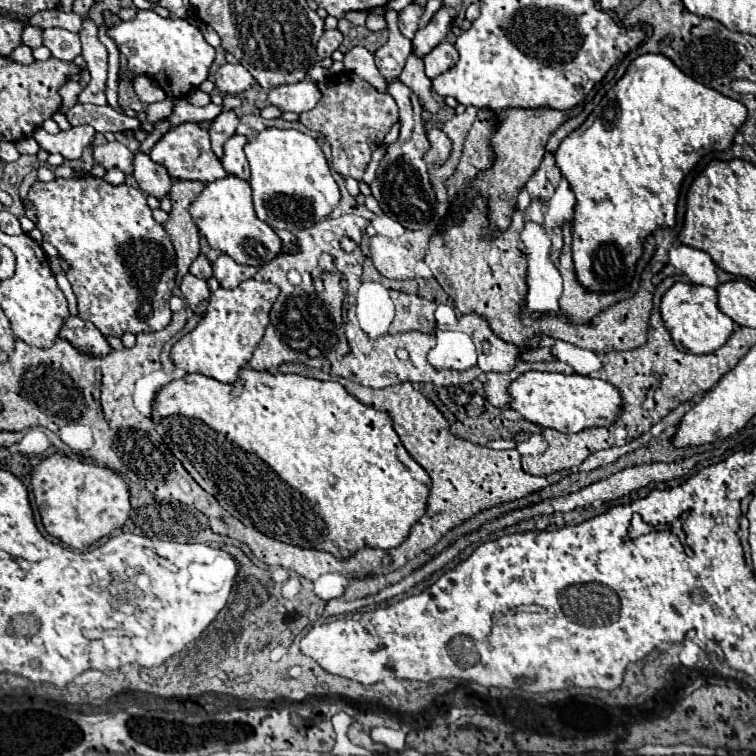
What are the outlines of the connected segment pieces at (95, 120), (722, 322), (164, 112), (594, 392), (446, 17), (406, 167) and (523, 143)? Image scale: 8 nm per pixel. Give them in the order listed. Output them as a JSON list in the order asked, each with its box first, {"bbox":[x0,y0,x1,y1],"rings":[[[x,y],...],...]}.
[{"bbox":[67,105,141,133],"rings":[[[73,105],[67,111],[71,125],[91,125],[99,133],[119,133],[127,129],[138,129],[141,122],[136,117],[125,117],[109,105]]]},{"bbox":[661,283,733,355],"rings":[[[675,283],[661,299],[661,319],[679,351],[707,355],[725,345],[733,331],[733,321],[719,311],[717,291],[703,285]]]},{"bbox":[147,97,173,123],"rings":[[[167,97],[167,99],[161,101],[161,103],[153,103],[153,105],[147,109],[147,121],[149,121],[149,123],[157,123],[157,121],[169,117],[169,115],[171,115],[171,109],[173,109],[173,99],[171,99],[171,97]]]},{"bbox":[507,371,621,433],"rings":[[[527,371],[519,375],[507,391],[513,411],[539,427],[551,427],[559,433],[579,433],[587,427],[609,425],[617,419],[617,413],[621,409],[621,395],[613,385],[577,373],[563,375],[547,371]]]},{"bbox":[413,7,451,57],"rings":[[[441,7],[435,15],[433,15],[433,19],[429,21],[429,25],[425,27],[425,29],[421,29],[421,31],[417,31],[415,33],[415,37],[413,37],[413,47],[415,47],[415,53],[417,55],[421,55],[421,57],[425,57],[431,49],[435,49],[441,41],[445,41],[445,35],[447,35],[447,31],[449,31],[449,25],[451,25],[451,13],[449,13],[449,7]]]},{"bbox":[369,79,437,231],"rings":[[[393,79],[387,85],[387,91],[397,101],[401,133],[399,133],[399,139],[389,145],[385,157],[379,163],[377,177],[369,187],[385,215],[399,221],[405,229],[417,231],[417,229],[423,229],[433,219],[435,209],[437,209],[437,199],[435,199],[433,185],[427,175],[427,165],[423,163],[423,155],[427,153],[427,147],[431,145],[427,143],[427,133],[423,129],[423,117],[421,117],[423,109],[421,109],[419,97],[401,79]]]},{"bbox":[469,107,569,233],"rings":[[[537,107],[537,109],[505,109],[499,113],[497,131],[493,135],[493,149],[495,149],[495,165],[489,171],[483,171],[481,177],[473,181],[469,191],[471,197],[487,195],[489,197],[489,221],[493,233],[501,233],[511,225],[511,217],[517,205],[519,189],[527,183],[527,179],[537,171],[539,163],[543,161],[545,143],[553,135],[553,131],[569,119],[569,111],[557,111],[551,107]]]}]

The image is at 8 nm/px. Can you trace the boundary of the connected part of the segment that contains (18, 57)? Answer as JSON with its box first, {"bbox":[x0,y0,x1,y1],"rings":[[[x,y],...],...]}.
{"bbox":[11,45,35,65],"rings":[[[19,45],[13,53],[11,53],[11,59],[15,59],[17,63],[23,63],[23,65],[31,65],[35,59],[31,55],[31,49],[27,45]]]}

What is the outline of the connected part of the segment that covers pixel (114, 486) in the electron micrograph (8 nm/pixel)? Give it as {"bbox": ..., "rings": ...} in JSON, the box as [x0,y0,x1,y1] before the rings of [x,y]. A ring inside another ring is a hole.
{"bbox":[31,453,129,549],"rings":[[[55,453],[33,467],[31,485],[45,531],[65,545],[87,549],[129,519],[129,487],[125,479],[97,463]]]}

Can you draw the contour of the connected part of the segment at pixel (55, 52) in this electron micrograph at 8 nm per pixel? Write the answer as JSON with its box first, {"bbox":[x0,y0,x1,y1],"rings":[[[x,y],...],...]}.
{"bbox":[43,29,81,61],"rings":[[[45,29],[43,31],[43,45],[51,51],[53,57],[61,61],[73,61],[77,55],[81,55],[81,41],[77,33],[71,33],[67,29]]]}

